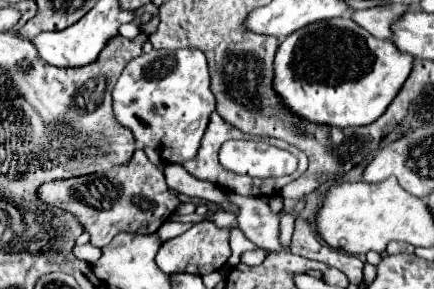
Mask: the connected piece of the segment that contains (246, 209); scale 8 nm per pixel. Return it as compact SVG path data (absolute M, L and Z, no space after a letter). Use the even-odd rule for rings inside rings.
M226 191L228 199L240 207L238 227L258 247L268 253L284 251L280 243L280 215L272 213L260 197L242 197Z

